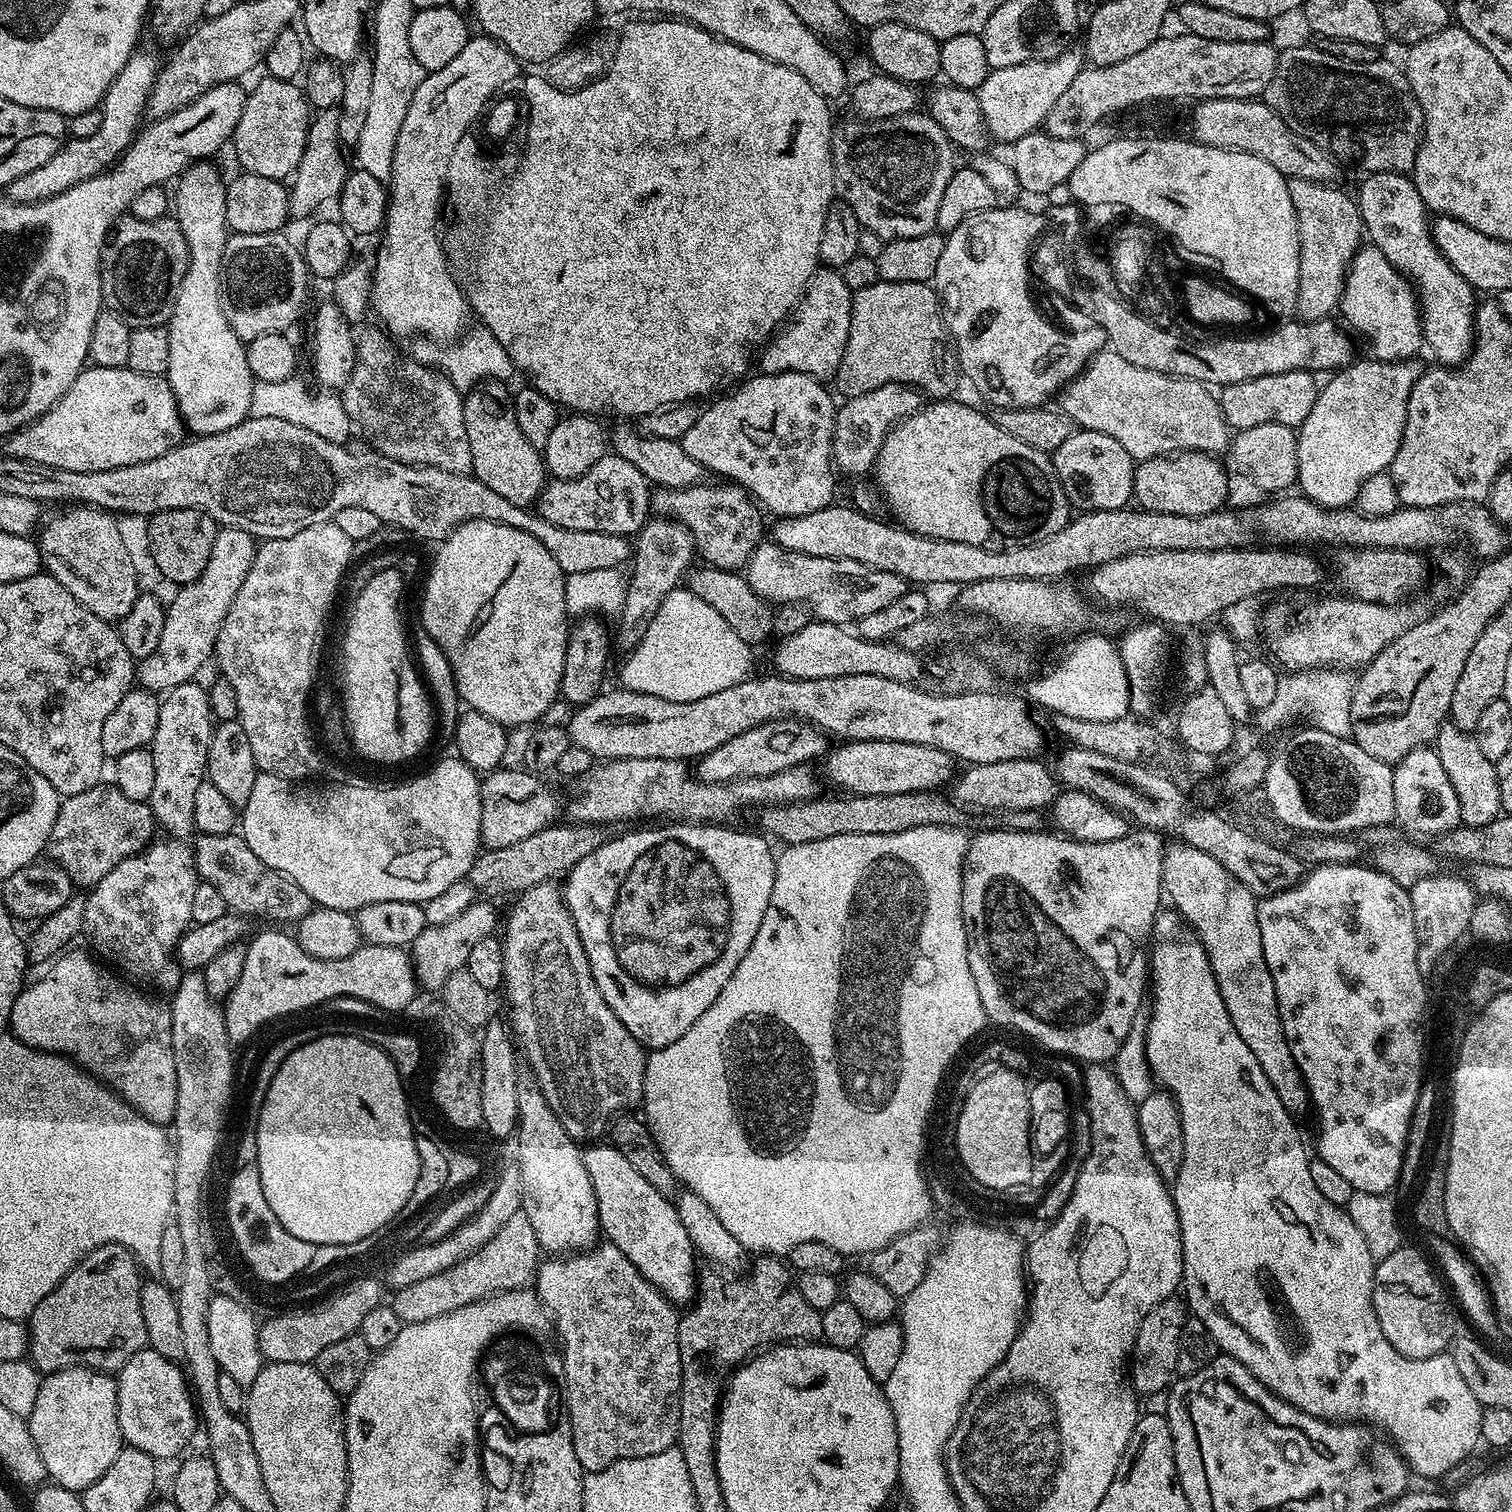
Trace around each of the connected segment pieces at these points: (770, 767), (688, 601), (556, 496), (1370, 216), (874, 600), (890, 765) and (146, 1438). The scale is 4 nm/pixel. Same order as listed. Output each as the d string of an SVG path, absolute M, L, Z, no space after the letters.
M771 720L738 734L738 738L730 738L730 742L722 742L718 750L699 757L694 775L697 780L707 784L726 784L741 778L773 776L799 764L812 764L815 756L823 757L829 748L829 737L803 720Z
M678 586L666 594L648 622L646 634L642 634L636 647L624 656L619 683L638 694L654 694L654 698L666 698L670 702L694 702L706 698L706 694L718 694L718 690L726 690L726 686L734 686L745 679L752 664L752 652L749 644L742 642L742 638L726 626L726 618L722 618L714 606L702 602L702 598L688 591L687 587Z
M606 454L578 478L549 479L534 508L546 522L566 526L566 530L598 530L632 538L650 519L650 485L642 470L626 462L626 458Z
M1369 172L1363 178L1365 180L1361 182L1360 189L1354 192L1354 199L1356 205L1360 207L1360 221L1364 224L1364 232L1366 233L1367 239L1368 236L1372 239L1372 241L1370 241L1371 247L1375 249L1379 255L1384 257L1389 269L1403 274L1414 285L1414 291L1420 302L1420 325L1424 331L1424 343L1427 351L1432 351L1432 356L1436 359L1433 361L1440 366L1458 366L1472 352L1472 345L1476 334L1474 317L1478 307L1478 293L1476 289L1470 286L1470 282L1466 282L1466 278L1462 278L1462 274L1458 274L1458 270L1454 270L1454 266L1450 266L1450 262L1446 262L1446 258L1438 250L1438 246L1435 242L1432 241L1430 213L1428 207L1424 204L1424 195L1420 193L1419 187L1412 181L1411 175L1402 172Z
M762 542L752 553L752 559L746 565L746 579L763 600L776 606L786 604L802 604L810 609L817 621L834 623L843 626L855 625L857 620L866 618L866 614L875 614L885 606L891 606L902 594L910 591L907 580L898 574L890 574L890 570L874 570L870 566L862 566L862 562L850 562L846 558L818 558L801 552L791 552L771 542Z
M854 740L839 746L841 748L833 747L827 753L823 761L824 772L840 787L837 789L854 796L940 790L951 785L958 772L958 764L953 756L937 748L918 746L914 742Z
M145 1346L141 1352L134 1354L120 1367L116 1380L116 1397L118 1426L123 1443L127 1447L137 1448L150 1454L158 1462L164 1462L171 1456L179 1457L185 1451L183 1448L191 1442L192 1435L198 1432L198 1408L194 1403L185 1369L175 1360L162 1358L162 1354L158 1354L153 1348Z

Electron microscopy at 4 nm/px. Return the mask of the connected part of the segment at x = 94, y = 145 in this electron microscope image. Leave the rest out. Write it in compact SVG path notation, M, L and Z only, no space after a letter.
M143 50L133 52L126 66L122 66L118 78L114 78L114 82L106 90L102 101L102 127L95 134L90 134L90 138L65 140L62 150L58 150L58 154L54 154L50 162L38 166L38 170L30 170L30 174L22 174L22 178L8 184L7 199L17 200L19 204L33 204L54 198L70 190L70 186L78 186L78 182L86 182L86 178L94 178L99 172L111 168L136 139L136 133L145 123L148 99L161 67L162 60L154 53Z

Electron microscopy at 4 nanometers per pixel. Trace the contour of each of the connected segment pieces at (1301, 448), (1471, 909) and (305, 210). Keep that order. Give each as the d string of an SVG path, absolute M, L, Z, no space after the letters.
M1360 358L1339 371L1333 371L1330 382L1326 382L1326 386L1317 391L1314 410L1310 410L1310 414L1306 414L1306 422L1300 424L1296 434L1296 441L1298 442L1296 484L1299 491L1307 496L1309 500L1312 500L1315 504L1320 504L1323 508L1346 508L1355 505L1366 481L1372 476L1381 475L1394 462L1394 454L1398 454L1398 446L1402 442L1402 434L1406 426L1406 406L1410 398L1410 390L1415 386L1416 379L1422 371L1422 365L1418 361L1419 359L1416 358L1410 360L1374 360L1371 358L1361 360Z
M1433 874L1425 880L1419 880L1410 889L1414 910L1414 930L1420 941L1420 964L1427 971L1451 943L1452 937L1464 927L1464 923L1472 920L1478 903L1478 893L1465 877L1464 881L1460 876L1440 875Z
M319 110L308 126L306 150L302 154L302 162L298 162L296 171L290 180L288 193L288 210L293 217L308 216L316 212L327 200L335 201L339 197L344 180L350 171L349 165L344 165L344 156L340 153L342 144L337 139L336 124L339 121L339 111Z

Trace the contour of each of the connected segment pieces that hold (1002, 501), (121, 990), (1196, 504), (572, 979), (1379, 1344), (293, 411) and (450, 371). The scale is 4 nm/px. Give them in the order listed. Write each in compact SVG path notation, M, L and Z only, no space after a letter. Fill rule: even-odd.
M956 398L925 403L914 415L899 421L884 440L876 460L875 476L899 527L939 540L991 542L996 546L1029 544L1058 534L1070 519L1070 505L1049 453L1018 442L1018 438L999 428L991 415L983 416L978 409L959 404Z
M65 951L37 984L29 983L20 989L12 1007L11 1035L31 1048L59 1052L61 1056L75 1060L85 1072L91 1072L100 1083L108 1085L147 1120L161 1126L171 1125L178 1102L178 1074L174 1070L174 1046L170 1042L167 1007L135 992L131 983L123 984L119 980L119 975L111 976L103 963L95 964L86 953L72 951Z
M1178 452L1139 461L1134 467L1132 487L1135 503L1143 511L1158 514L1205 516L1221 511L1228 496L1229 469L1224 469L1216 460L1219 459L1207 452Z
M556 882L539 884L519 893L515 900L516 905L513 906L512 913L508 916L508 922L505 926L503 923L502 926L502 943L504 945L504 986L502 992L503 995L508 995L508 1004L512 1007L510 1028L514 1033L515 1043L518 1045L523 1059L525 1056L528 1059L529 1066L532 1067L533 1073L531 1072L531 1075L542 1090L550 1110L554 1110L558 1122L562 1122L562 1126L570 1133L573 1140L577 1142L592 1142L597 1138L603 1137L600 1136L603 1132L605 1135L609 1131L610 1121L613 1118L635 1109L632 1107L635 1104L637 1107L643 1101L646 1049L643 1044L639 1044L634 1038L634 1034L630 1034L630 1030L626 1030L626 1026L622 1026L618 1014L614 1014L614 1010L610 1010L610 1006L606 1006L606 998L602 998L602 994L594 982L594 974L590 970L590 962L586 958L586 950L578 938L578 930L574 926L574 918L570 914L568 907L564 905L564 893L561 885Z
M1161 910L1156 913L1156 924L1150 937L1150 1004L1151 1000L1152 1017L1147 1017L1144 1033L1146 1058L1155 1083L1167 1092L1176 1104L1184 1143L1184 1157L1175 1180L1171 1181L1170 1191L1182 1234L1182 1296L1186 1301L1187 1311L1206 1326L1217 1349L1223 1355L1232 1356L1242 1362L1242 1366L1246 1366L1246 1370L1250 1370L1250 1374L1254 1374L1254 1378L1258 1378L1262 1386L1266 1386L1287 1404L1293 1404L1298 1410L1320 1420L1363 1422L1375 1426L1387 1433L1415 1475L1417 1472L1420 1476L1447 1477L1448 1472L1465 1463L1469 1459L1467 1456L1475 1450L1476 1444L1481 1443L1484 1408L1478 1398L1474 1398L1470 1386L1466 1386L1454 1358L1447 1351L1419 1360L1398 1354L1398 1350L1394 1350L1394 1346L1386 1342L1382 1326L1378 1326L1378 1314L1374 1314L1372 1305L1372 1279L1376 1273L1377 1261L1372 1260L1370 1250L1364 1247L1363 1236L1357 1232L1347 1211L1334 1202L1328 1202L1314 1186L1313 1179L1310 1178L1312 1160L1304 1149L1304 1140L1300 1137L1299 1130L1296 1129L1297 1121L1288 1109L1282 1106L1281 1099L1262 1072L1262 1066L1258 1059L1254 1058L1253 1051L1246 1046L1246 1042L1242 1042L1238 1030L1234 1030L1234 1022L1230 1022L1230 1014L1226 1014L1226 1002L1222 1002L1222 994L1218 990L1214 970L1210 970L1210 958L1193 932L1192 925L1185 924L1184 917L1175 910Z
M300 378L282 382L256 382L252 386L250 413L258 418L282 418L282 422L294 422L294 426L316 432L326 438L326 442L347 445L354 433L354 425L344 408L344 401L336 394L324 395L328 396L312 396L311 390Z
M483 326L469 327L455 342L443 344L420 338L413 344L416 345L410 351L411 359L443 372L454 387L461 390L471 390L485 382L508 382L514 373L510 354L502 350L502 342L498 342L498 338L494 338L494 334L490 334L490 330Z

